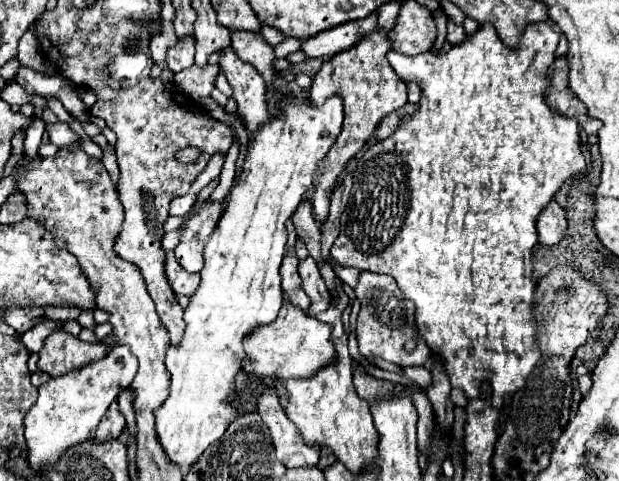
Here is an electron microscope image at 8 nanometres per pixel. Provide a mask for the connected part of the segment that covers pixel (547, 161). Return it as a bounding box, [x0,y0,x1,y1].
[331,22,585,408]

